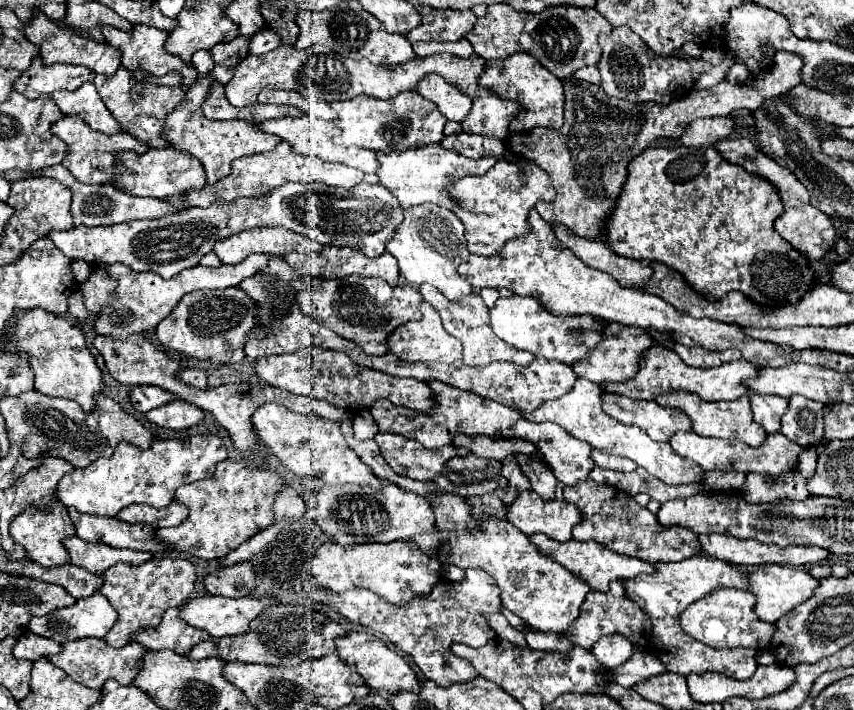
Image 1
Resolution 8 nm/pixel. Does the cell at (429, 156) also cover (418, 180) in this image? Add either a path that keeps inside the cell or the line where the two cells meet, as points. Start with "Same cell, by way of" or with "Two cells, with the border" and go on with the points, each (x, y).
Same cell, by way of (424, 168)

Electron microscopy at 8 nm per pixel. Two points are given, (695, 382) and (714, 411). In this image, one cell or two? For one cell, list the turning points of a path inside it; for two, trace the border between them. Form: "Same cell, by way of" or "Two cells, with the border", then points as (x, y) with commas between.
Two cells, with the border (654, 400), (659, 394), (673, 390), (694, 392), (703, 400), (708, 400), (709, 402), (731, 401), (737, 400), (741, 396), (748, 396)

